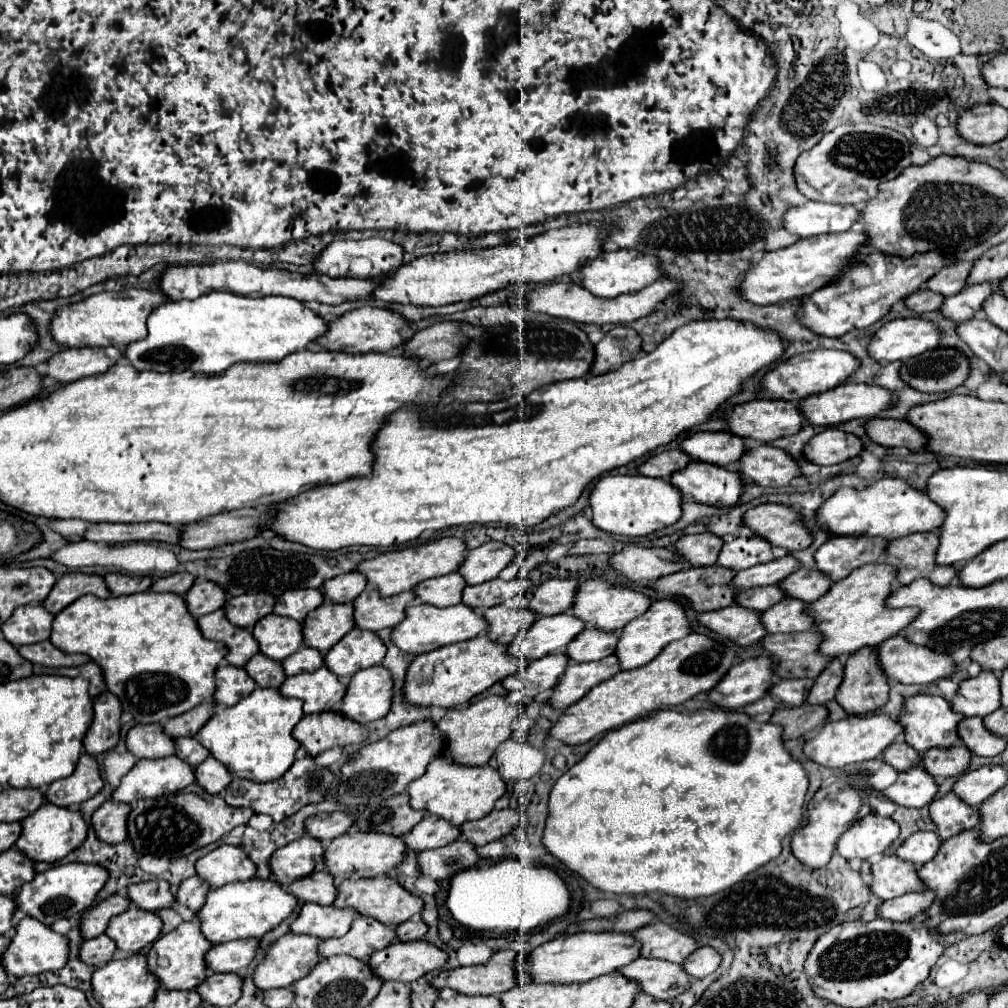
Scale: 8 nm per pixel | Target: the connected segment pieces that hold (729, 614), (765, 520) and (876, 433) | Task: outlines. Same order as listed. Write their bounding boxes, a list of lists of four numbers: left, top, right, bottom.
[[698,603,768,645],[744,503,814,553],[864,417,926,451]]

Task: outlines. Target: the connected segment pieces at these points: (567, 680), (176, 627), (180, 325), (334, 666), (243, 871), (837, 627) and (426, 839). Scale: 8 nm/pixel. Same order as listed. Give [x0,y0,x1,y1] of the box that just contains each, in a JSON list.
[[550,655,620,709],[50,591,228,723],[124,293,326,375],[324,629,386,681],[196,845,256,889],[810,563,920,657],[404,817,460,851]]

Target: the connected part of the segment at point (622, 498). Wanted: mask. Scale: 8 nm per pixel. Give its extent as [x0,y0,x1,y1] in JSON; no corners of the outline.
[588,475,682,537]

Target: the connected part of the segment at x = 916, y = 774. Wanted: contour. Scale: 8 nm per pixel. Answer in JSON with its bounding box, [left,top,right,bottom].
[884,769,938,807]

